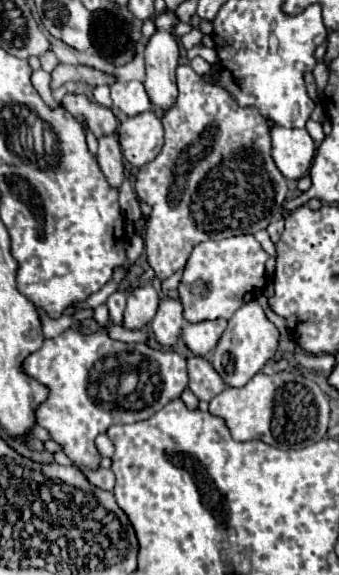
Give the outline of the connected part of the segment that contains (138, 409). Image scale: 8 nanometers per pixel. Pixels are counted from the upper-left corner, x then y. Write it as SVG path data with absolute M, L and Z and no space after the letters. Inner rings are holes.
M66 329L62 335L44 339L44 345L28 355L22 363L22 371L48 387L48 399L36 407L34 417L40 427L50 433L68 459L88 471L100 467L100 453L94 439L106 433L110 425L138 423L174 399L180 399L188 389L186 359L174 351L150 349L146 343L122 343L108 337L106 331L80 335L74 329ZM104 363L114 363L114 369L106 369ZM108 373L108 379L102 375Z

